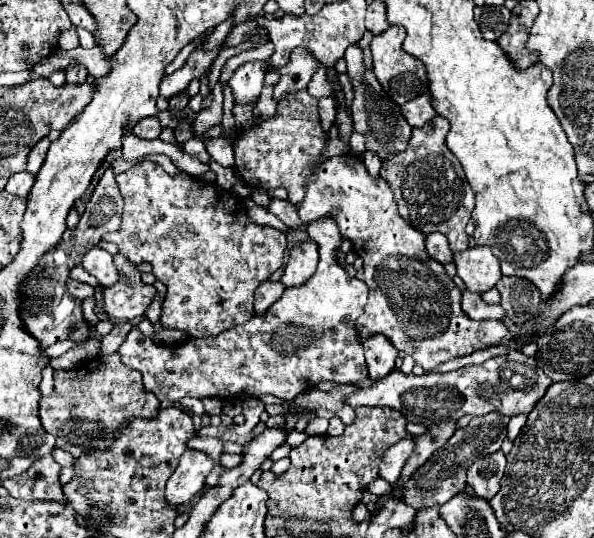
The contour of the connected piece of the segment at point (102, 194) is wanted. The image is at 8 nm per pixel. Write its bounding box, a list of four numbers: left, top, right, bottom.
[20,170,124,350]

